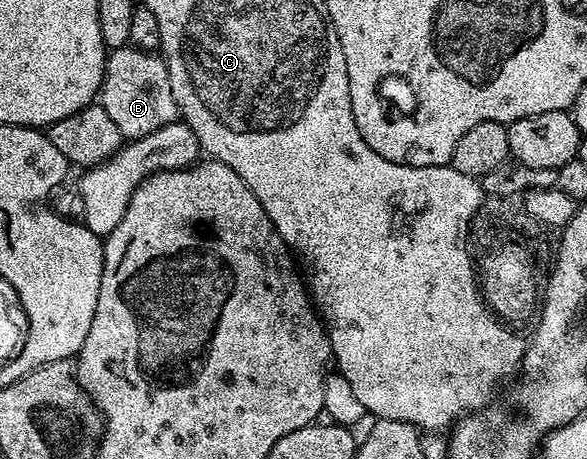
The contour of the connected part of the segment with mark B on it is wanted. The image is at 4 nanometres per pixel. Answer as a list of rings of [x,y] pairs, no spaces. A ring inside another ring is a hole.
[[[132,45],[107,53],[100,105],[126,140],[148,136],[180,118],[165,61],[157,53],[138,50]]]

